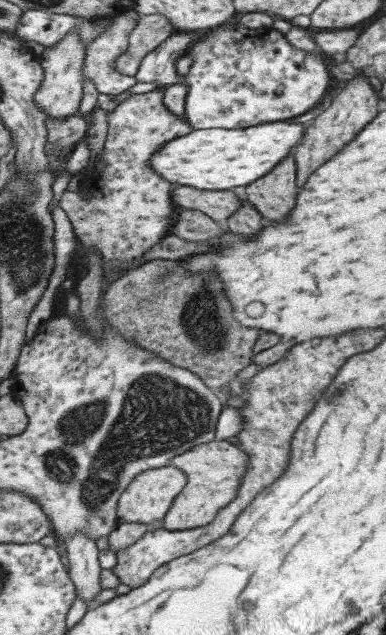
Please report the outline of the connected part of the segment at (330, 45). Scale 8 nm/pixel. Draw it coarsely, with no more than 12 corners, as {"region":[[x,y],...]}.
{"region":[[349,28],[305,32],[328,57],[345,53],[360,35]]}

